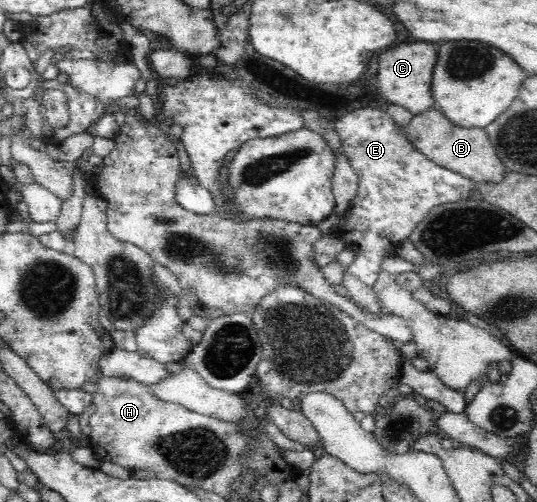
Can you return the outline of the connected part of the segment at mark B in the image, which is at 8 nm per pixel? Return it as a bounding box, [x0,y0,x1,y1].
[404,108,507,183]

